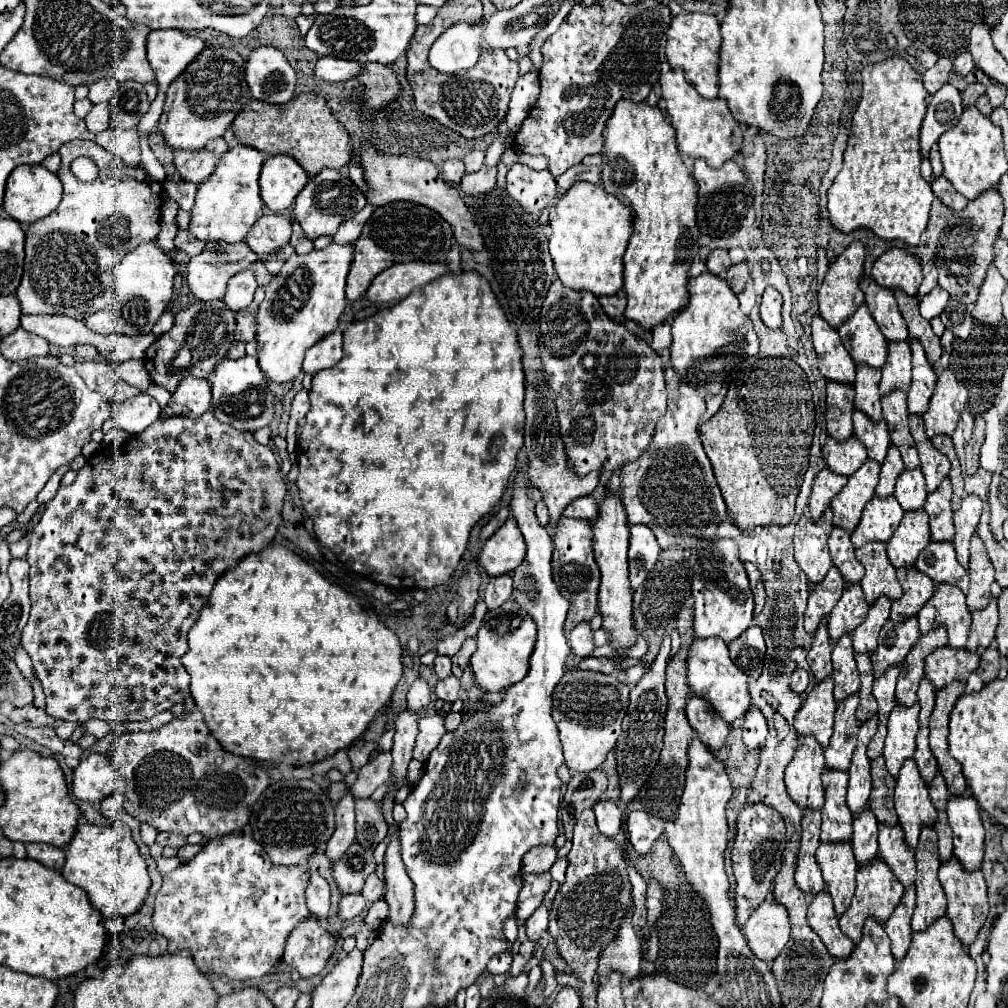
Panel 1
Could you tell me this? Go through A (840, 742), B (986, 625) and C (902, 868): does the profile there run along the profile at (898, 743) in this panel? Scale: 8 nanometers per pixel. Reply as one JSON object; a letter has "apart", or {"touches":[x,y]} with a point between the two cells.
{"A":"apart","B":"apart","C":"apart"}

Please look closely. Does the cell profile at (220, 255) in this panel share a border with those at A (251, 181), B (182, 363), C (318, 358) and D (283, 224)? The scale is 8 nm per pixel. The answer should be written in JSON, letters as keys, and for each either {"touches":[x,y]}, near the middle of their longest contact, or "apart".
{"A":{"touches":[225,240]},"B":{"touches":[209,300]},"C":"apart","D":{"touches":[251,249]}}

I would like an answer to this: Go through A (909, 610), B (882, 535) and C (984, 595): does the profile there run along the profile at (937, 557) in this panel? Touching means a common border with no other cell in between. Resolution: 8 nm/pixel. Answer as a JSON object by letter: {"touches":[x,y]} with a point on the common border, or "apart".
{"A":{"touches":[924,574]},"B":"apart","C":{"touches":[968,582]}}

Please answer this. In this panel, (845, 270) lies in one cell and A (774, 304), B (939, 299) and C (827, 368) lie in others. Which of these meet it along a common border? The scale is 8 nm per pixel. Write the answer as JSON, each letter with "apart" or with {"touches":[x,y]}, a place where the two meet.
{"A":"apart","B":"apart","C":{"touches":[827,322]}}

